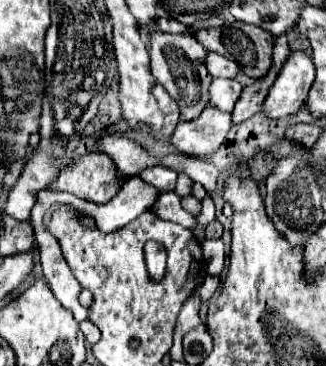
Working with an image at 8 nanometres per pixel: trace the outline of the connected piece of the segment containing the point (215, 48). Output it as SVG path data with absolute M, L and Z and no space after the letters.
M160 16L158 18L158 24L160 24L160 30L164 32L174 32L174 34L192 34L200 40L200 44L208 50L208 52L216 52L216 54L222 54L224 58L232 58L240 70L250 76L250 78L262 78L266 76L270 64L272 64L272 48L274 48L274 36L254 24L246 24L246 22L232 22L230 26L218 26L218 28L190 28L174 18L166 18L166 16Z

